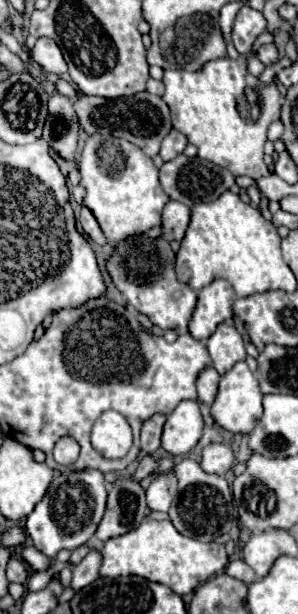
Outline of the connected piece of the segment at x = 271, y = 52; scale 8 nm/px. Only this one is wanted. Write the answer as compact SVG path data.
M274 43L262 45L262 47L258 49L258 55L256 55L256 57L258 57L266 67L272 67L272 65L278 63L278 49L276 49Z

